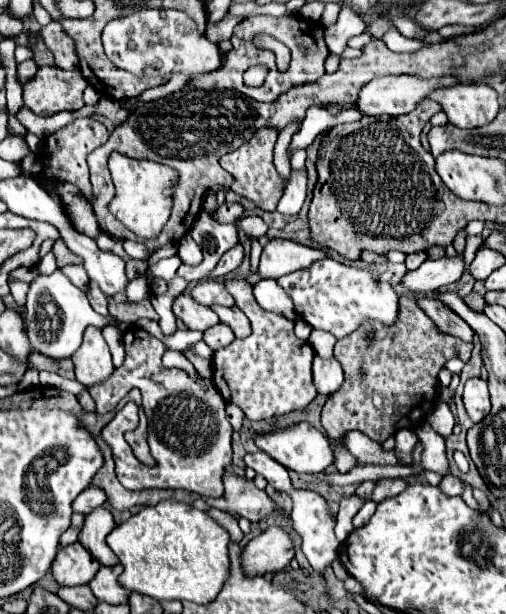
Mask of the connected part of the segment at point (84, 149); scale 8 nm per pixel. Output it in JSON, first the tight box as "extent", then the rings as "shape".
{"extent":[33,117,109,203],"shape":[[[91,117],[73,121],[71,125],[67,125],[67,127],[59,129],[59,131],[55,131],[53,135],[49,135],[49,137],[43,139],[41,153],[37,153],[37,155],[39,155],[39,161],[41,161],[41,165],[43,165],[43,169],[41,169],[39,173],[35,173],[33,179],[39,179],[39,183],[41,183],[43,187],[49,187],[51,193],[53,193],[53,183],[55,183],[55,185],[59,185],[59,183],[71,183],[71,185],[75,185],[75,187],[79,189],[79,193],[81,193],[89,203],[93,203],[93,201],[95,201],[95,195],[93,195],[93,191],[91,191],[87,155],[89,155],[93,149],[105,145],[107,139],[109,139],[109,131],[107,131],[107,127],[105,127],[101,121],[91,119]]]}

